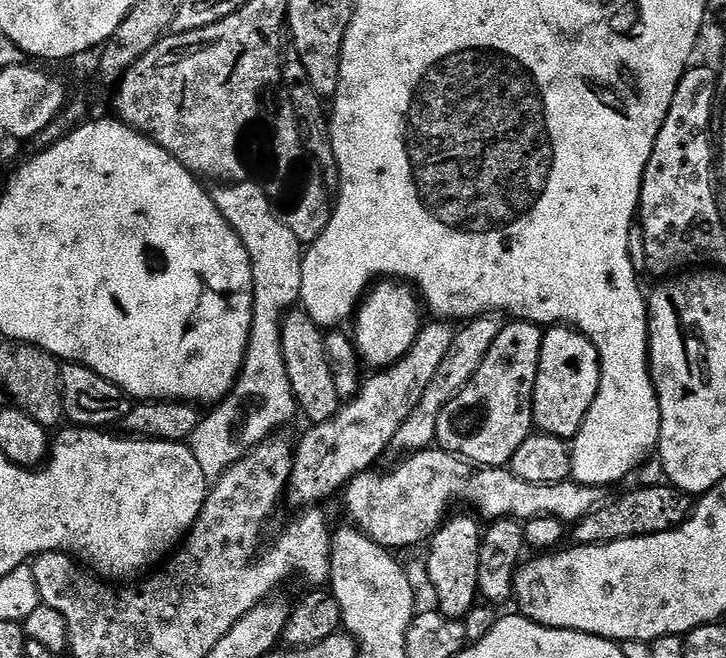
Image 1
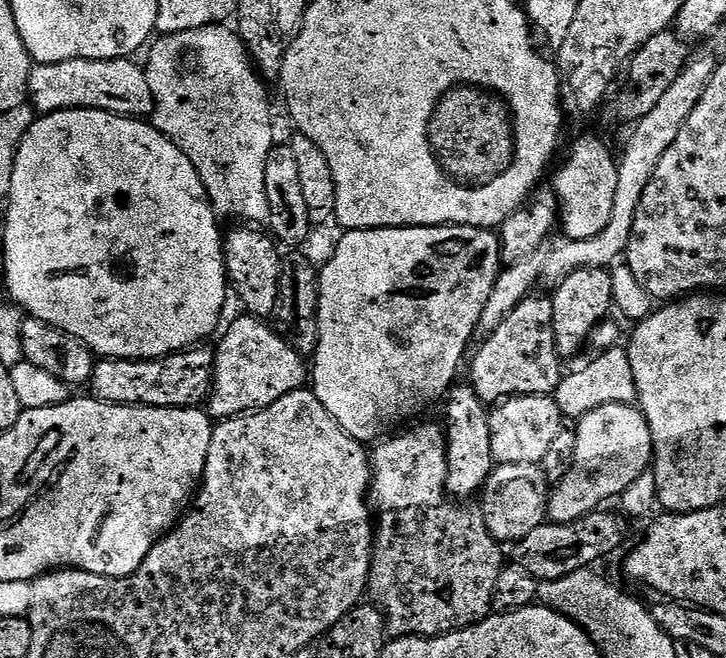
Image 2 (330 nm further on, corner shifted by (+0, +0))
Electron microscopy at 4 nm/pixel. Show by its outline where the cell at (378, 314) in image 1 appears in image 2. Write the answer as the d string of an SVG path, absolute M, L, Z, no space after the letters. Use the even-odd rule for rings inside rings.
M459 226L362 228L343 235L328 265L318 272L320 337L316 365L310 368L310 384L338 426L350 438L368 446L399 429L403 420L453 387L460 359L477 333L476 323L502 268L500 238L487 228Z

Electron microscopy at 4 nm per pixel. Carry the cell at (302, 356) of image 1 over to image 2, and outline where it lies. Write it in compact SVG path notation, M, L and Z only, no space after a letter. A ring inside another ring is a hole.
M236 226L232 233L223 237L224 266L228 269L231 291L244 303L243 311L257 318L268 318L276 311L278 302L278 278L282 252L263 231L252 226Z

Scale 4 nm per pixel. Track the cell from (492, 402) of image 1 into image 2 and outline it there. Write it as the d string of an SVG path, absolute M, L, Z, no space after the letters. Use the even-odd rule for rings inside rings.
M548 298L532 299L523 300L504 318L472 360L470 385L485 405L495 406L513 396L552 396L560 384L562 371L552 334L552 302Z

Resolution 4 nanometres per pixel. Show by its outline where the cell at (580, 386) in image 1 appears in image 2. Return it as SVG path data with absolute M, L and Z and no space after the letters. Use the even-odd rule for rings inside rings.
M583 268L582 270L578 270L574 274L570 274L566 277L566 279L563 280L562 283L555 285L554 291L556 292L554 294L551 293L550 299L552 302L552 334L554 336L554 342L556 343L556 350L557 353L561 357L564 356L576 356L580 352L580 347L587 345L589 343L591 334L593 331L595 331L598 324L601 323L607 317L609 314L607 314L608 311L613 311L614 305L612 302L612 273L611 271L605 270L603 268Z

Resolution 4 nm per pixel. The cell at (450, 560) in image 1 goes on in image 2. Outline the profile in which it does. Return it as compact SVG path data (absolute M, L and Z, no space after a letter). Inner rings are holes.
M464 383L455 385L448 394L448 424L446 423L446 442L447 442L447 486L445 491L451 497L464 500L470 498L472 494L476 495L484 487L489 474L494 467L492 451L490 450L490 432L489 432L489 413L484 402L477 397L476 392L470 384Z

